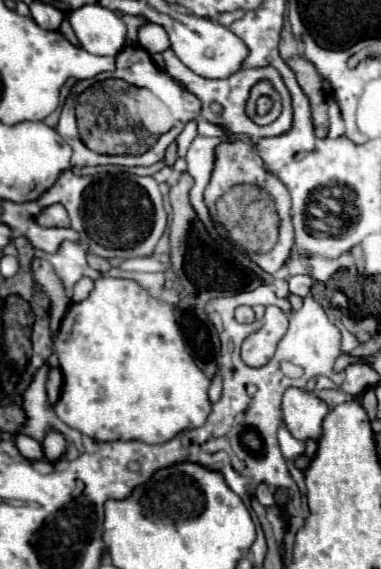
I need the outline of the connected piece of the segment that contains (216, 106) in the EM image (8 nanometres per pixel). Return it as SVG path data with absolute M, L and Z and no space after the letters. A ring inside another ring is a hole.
M167 48L163 52L163 58L165 58L165 66L167 66L167 74L177 80L187 92L193 92L199 100L201 100L201 116L215 124L215 126L221 126L225 128L227 132L231 134L243 134L243 136L249 136L253 140L259 140L259 138L265 138L265 136L281 136L285 132L289 132L289 128L293 126L293 108L291 108L291 96L289 96L289 90L285 88L285 82L281 80L281 74L275 70L275 68L241 68L239 72L231 74L229 78L225 80L207 80L207 78L201 78L197 76L195 72L191 72L177 56L171 48ZM261 78L269 78L273 82L273 86L279 90L281 98L283 98L283 110L281 110L281 116L273 122L273 124L267 124L267 126L257 126L255 122L251 122L247 116L245 116L245 100L249 96L249 88L253 86L253 82L261 80Z

